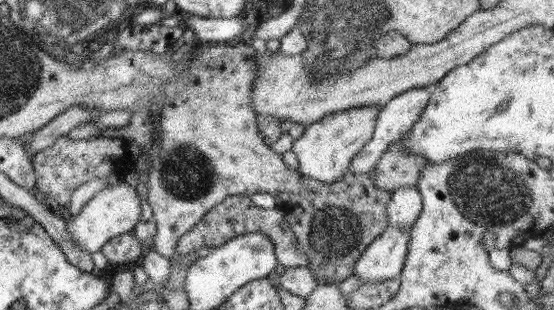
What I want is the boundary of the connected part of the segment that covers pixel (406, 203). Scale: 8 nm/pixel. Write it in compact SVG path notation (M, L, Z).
M416 186L398 187L391 193L387 205L389 225L411 229L420 215L422 206L422 198Z

